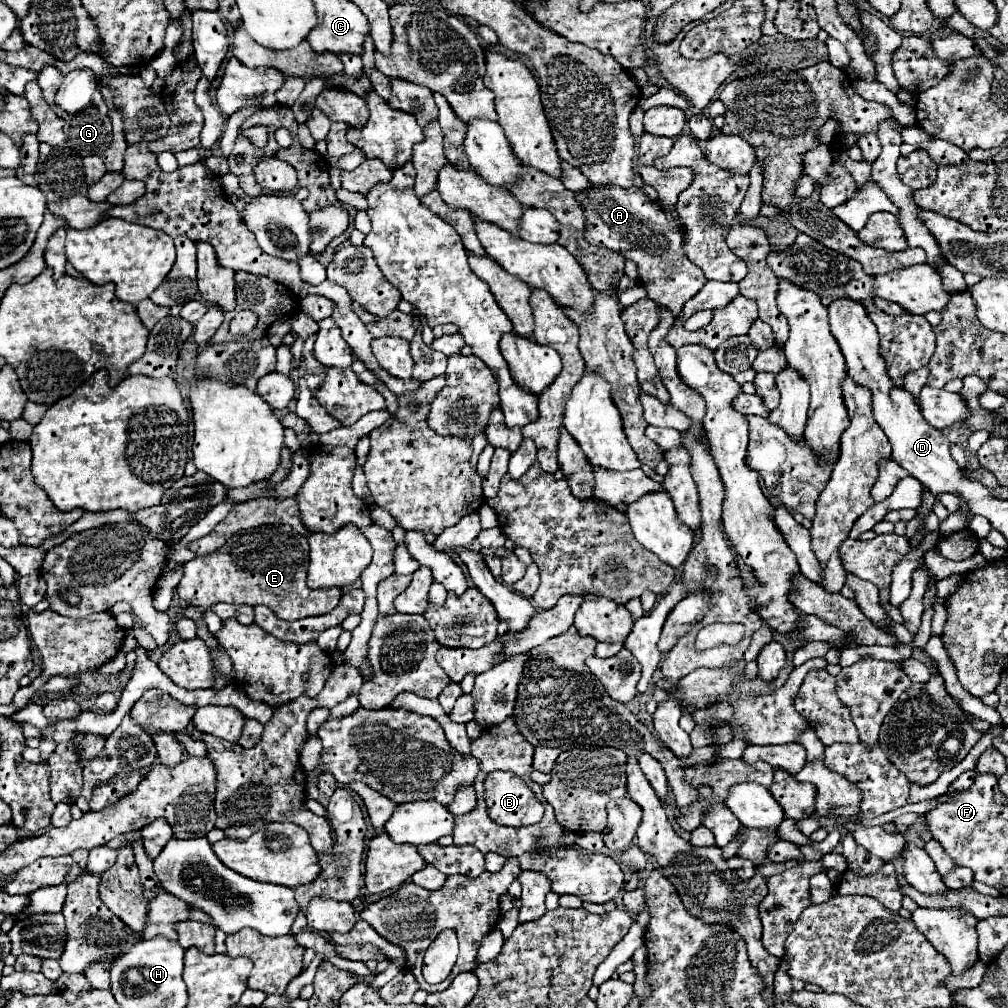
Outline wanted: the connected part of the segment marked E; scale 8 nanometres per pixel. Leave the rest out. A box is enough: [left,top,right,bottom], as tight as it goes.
[177,526,341,620]

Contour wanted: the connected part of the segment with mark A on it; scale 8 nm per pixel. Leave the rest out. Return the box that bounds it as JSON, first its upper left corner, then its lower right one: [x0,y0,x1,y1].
[575,184,707,318]

